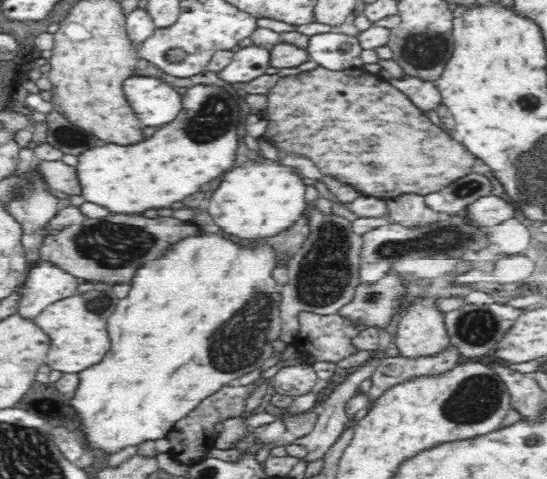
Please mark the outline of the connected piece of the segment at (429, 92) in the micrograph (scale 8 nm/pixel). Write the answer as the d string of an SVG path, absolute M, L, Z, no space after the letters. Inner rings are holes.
M406 75L402 79L393 78L390 83L406 94L416 107L424 108L424 112L436 110L442 104L441 92L430 81Z

